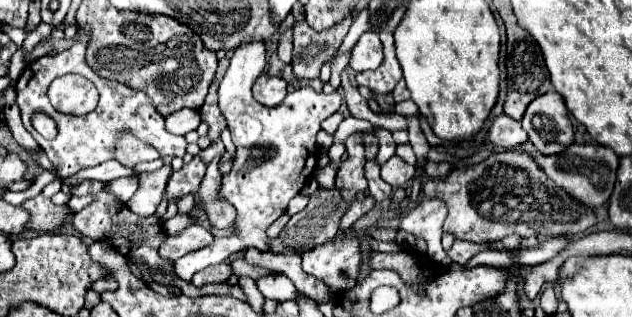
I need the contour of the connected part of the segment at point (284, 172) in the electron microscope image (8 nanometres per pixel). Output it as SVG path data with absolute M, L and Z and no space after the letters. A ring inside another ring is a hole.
M243 41L239 49L233 51L231 55L231 65L219 85L219 109L227 119L227 127L231 131L233 143L237 147L233 167L229 173L221 177L221 189L219 195L229 201L235 211L235 229L237 237L247 245L255 247L259 251L269 251L269 237L267 237L267 227L279 219L287 211L287 203L303 189L303 185L313 177L315 167L317 167L317 133L321 129L321 123L337 113L337 109L343 103L343 97L339 93L325 95L323 91L315 91L313 87L301 87L288 93L285 99L277 107L263 107L259 105L253 95L251 95L251 85L255 79L263 73L265 69L265 45L263 41Z

